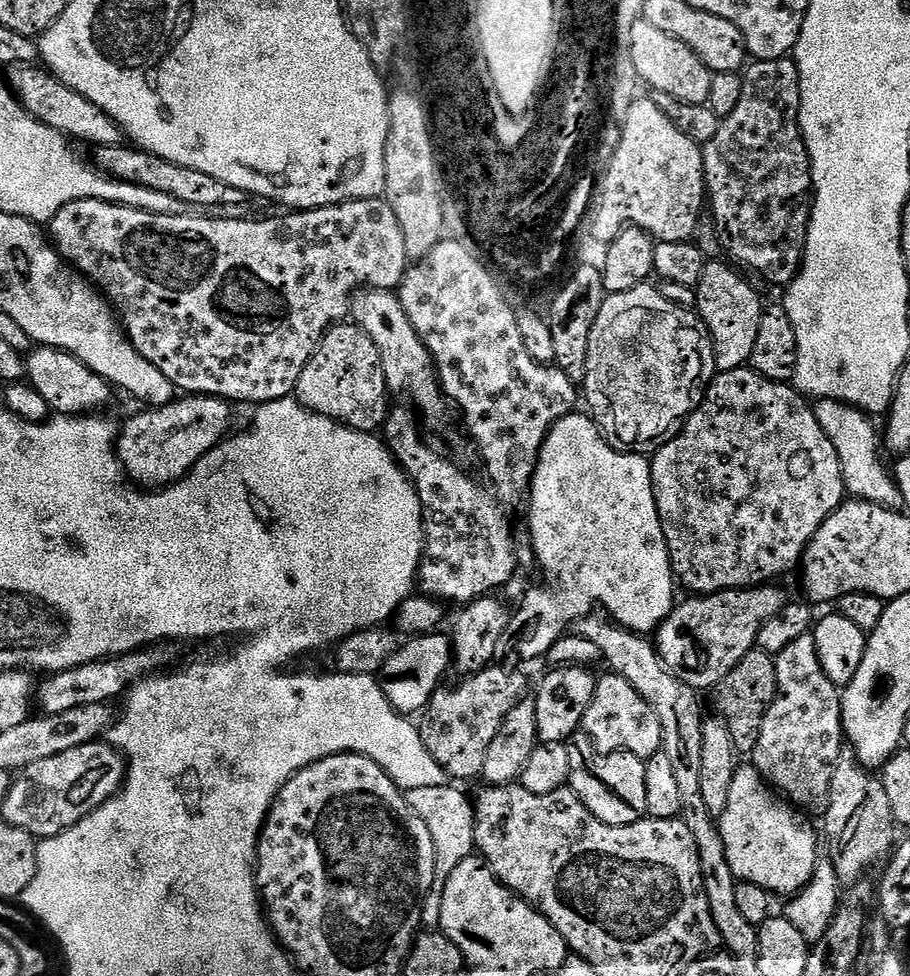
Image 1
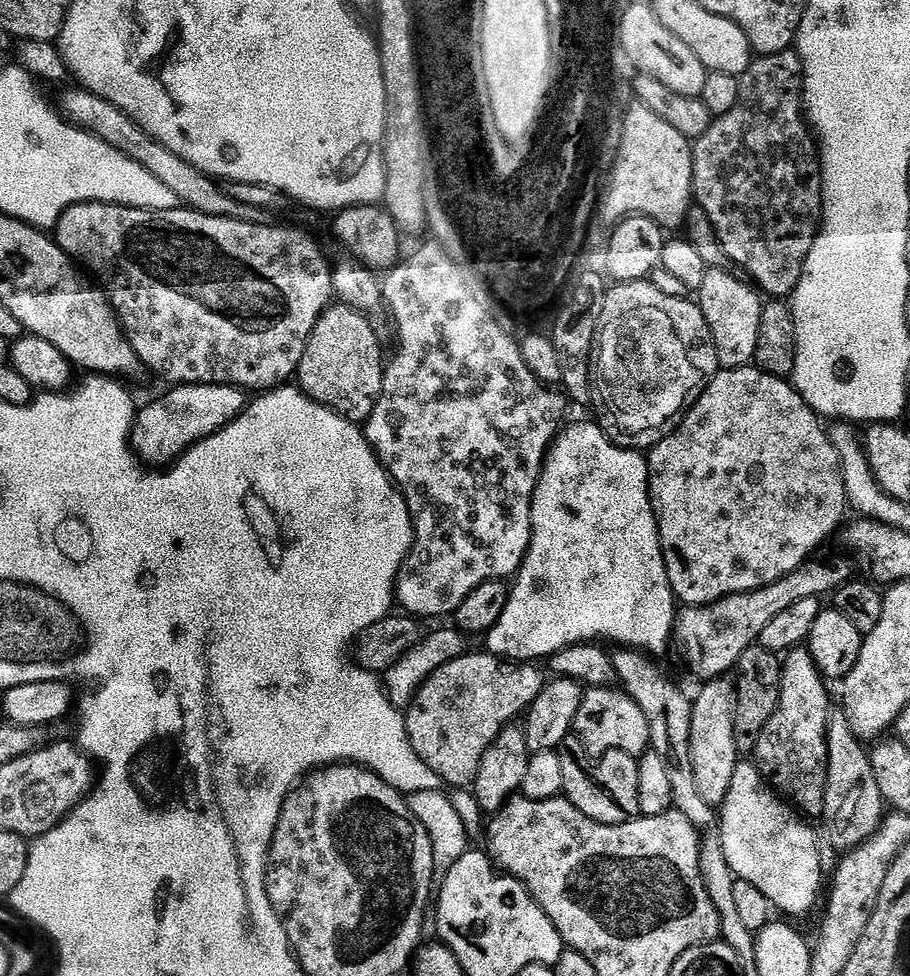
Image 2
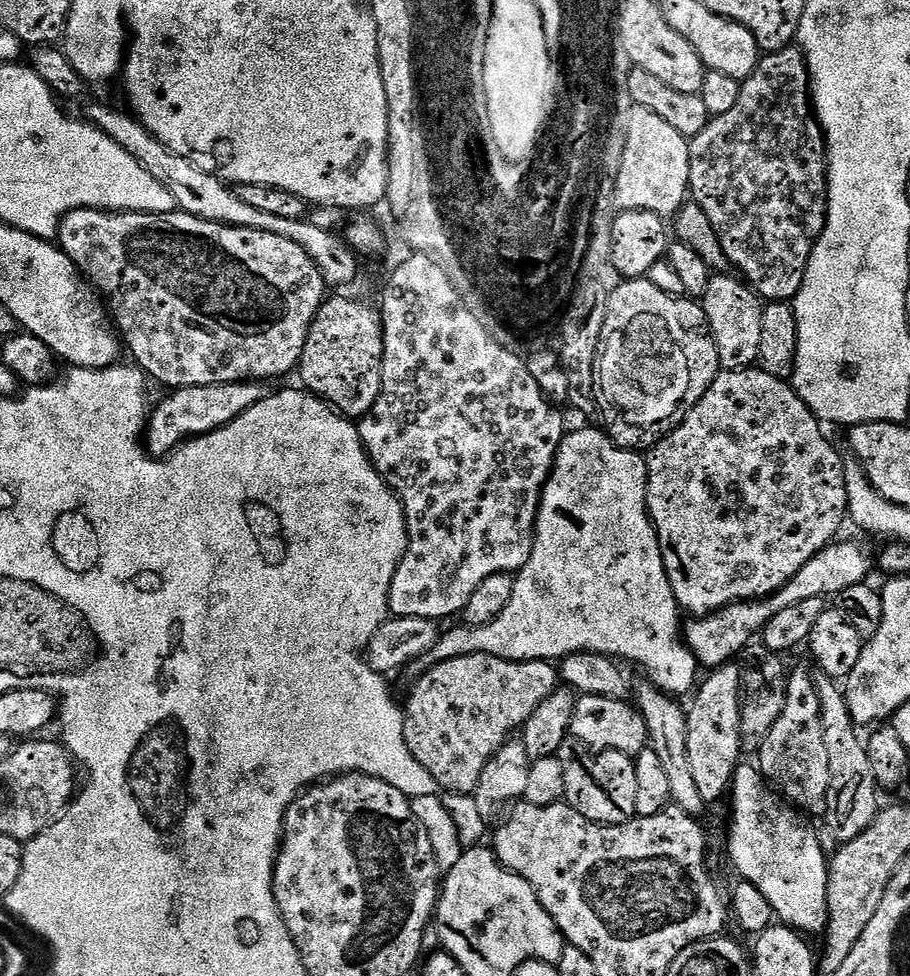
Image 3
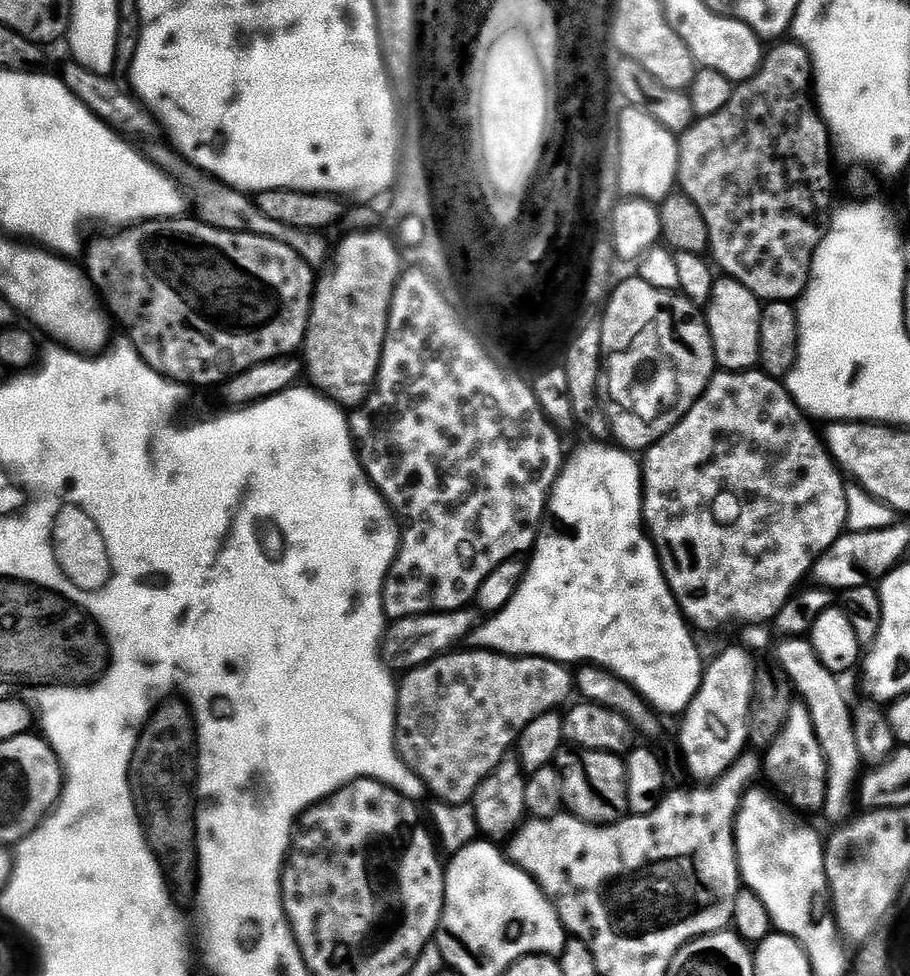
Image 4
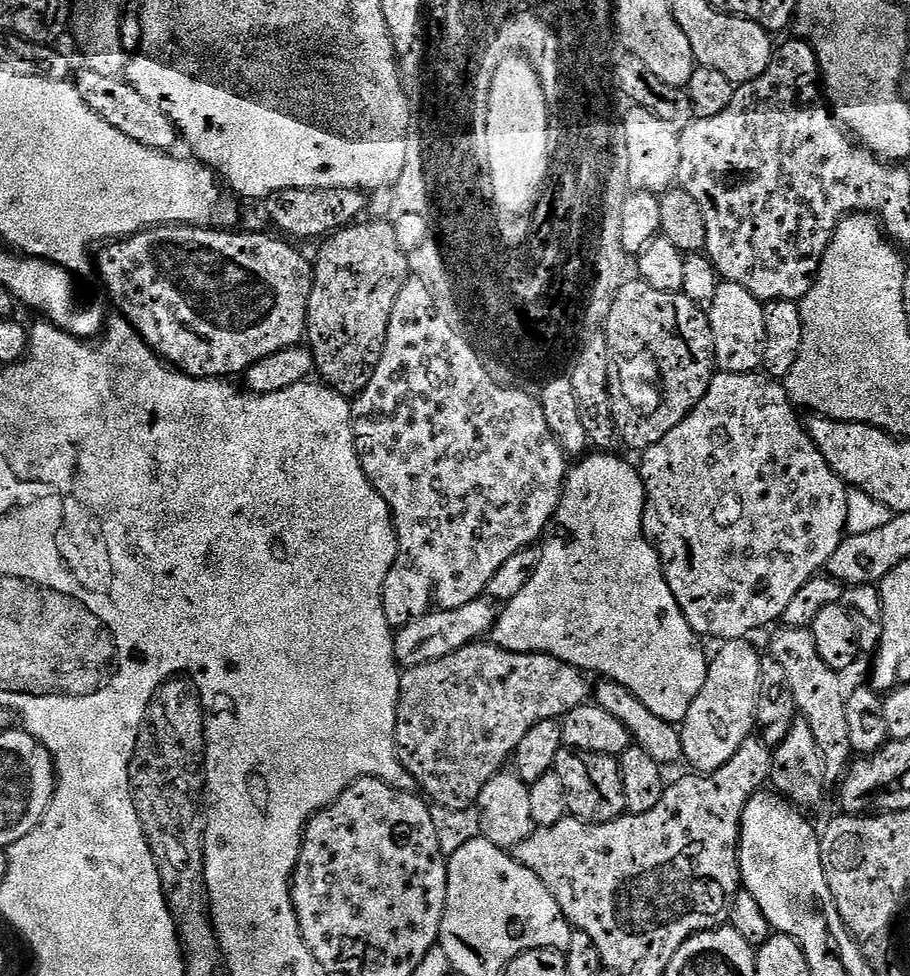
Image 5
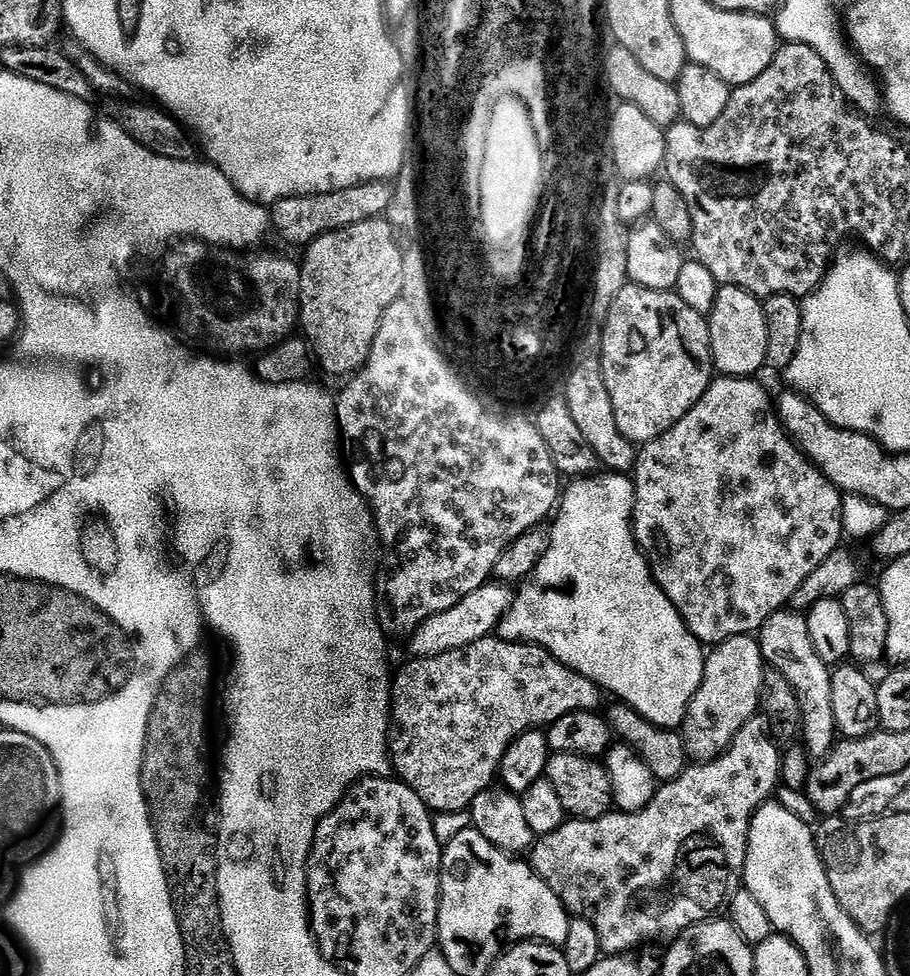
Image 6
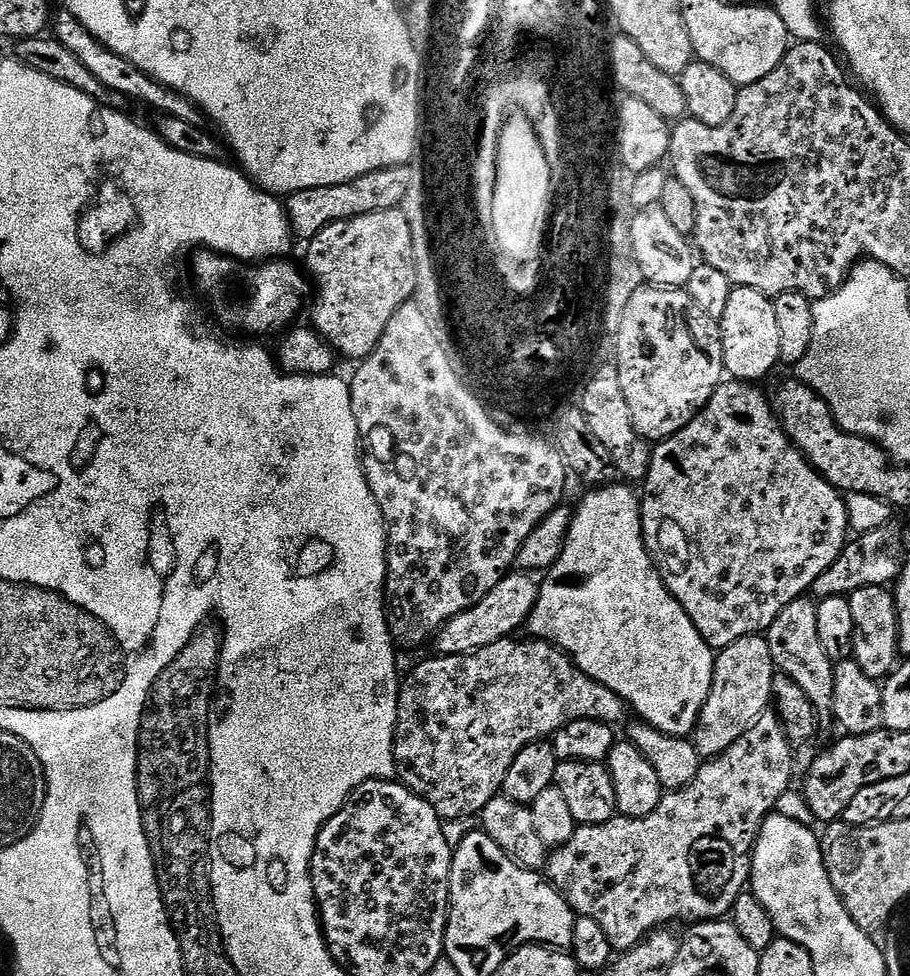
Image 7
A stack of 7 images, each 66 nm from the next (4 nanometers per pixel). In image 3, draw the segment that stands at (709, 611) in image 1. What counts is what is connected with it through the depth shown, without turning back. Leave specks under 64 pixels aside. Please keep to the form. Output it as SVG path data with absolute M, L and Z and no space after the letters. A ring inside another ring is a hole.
M841 539L839 542L827 544L786 586L773 592L767 598L757 598L738 604L728 604L719 608L717 612L710 612L707 616L697 616L689 619L683 625L682 639L692 652L697 665L704 670L723 668L725 664L733 663L743 653L745 646L753 643L754 638L763 633L766 622L779 614L781 610L795 606L798 602L807 602L810 598L834 598L849 586L858 586L869 579L872 568L874 572L874 556L867 552L860 544L852 540Z

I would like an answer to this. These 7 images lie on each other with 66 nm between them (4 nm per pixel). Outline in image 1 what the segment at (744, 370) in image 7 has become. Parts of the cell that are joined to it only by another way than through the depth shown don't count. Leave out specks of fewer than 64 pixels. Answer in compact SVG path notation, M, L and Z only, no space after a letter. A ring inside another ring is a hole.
M709 259L702 270L702 278L695 286L695 311L712 336L717 373L745 367L751 361L754 341L758 338L758 322L765 309L765 305L760 304L759 294L735 272L737 269L731 263L724 263L719 259Z

